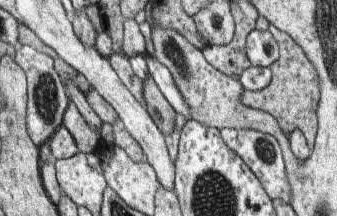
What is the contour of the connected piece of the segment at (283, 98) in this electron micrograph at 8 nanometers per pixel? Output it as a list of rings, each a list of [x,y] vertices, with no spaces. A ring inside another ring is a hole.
[[[269,24],[269,32],[277,40],[279,46],[279,58],[270,66],[272,80],[267,88],[253,92],[243,90],[241,103],[255,110],[262,110],[272,114],[280,123],[281,130],[288,135],[293,130],[301,130],[305,135],[307,144],[311,147],[318,129],[317,107],[320,104],[321,78],[312,60],[304,52],[304,48],[292,38],[292,35],[279,30],[273,24]]]

